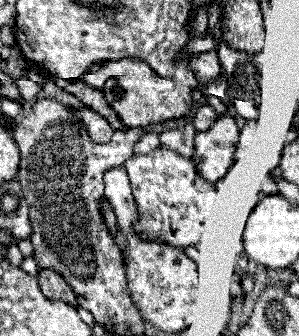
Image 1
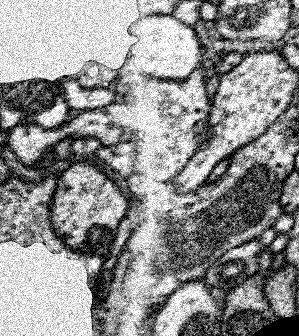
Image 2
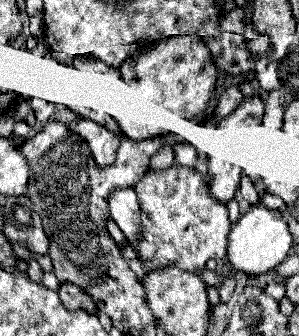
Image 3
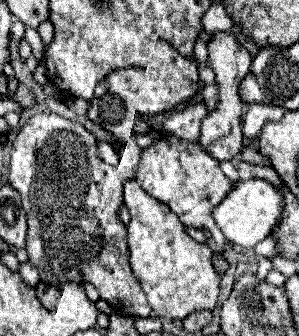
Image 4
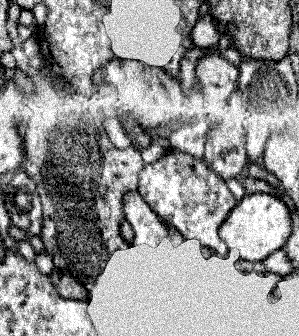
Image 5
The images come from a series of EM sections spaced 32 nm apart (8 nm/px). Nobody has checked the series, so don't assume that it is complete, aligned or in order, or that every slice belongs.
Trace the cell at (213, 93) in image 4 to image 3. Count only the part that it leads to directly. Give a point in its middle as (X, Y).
(229, 101)

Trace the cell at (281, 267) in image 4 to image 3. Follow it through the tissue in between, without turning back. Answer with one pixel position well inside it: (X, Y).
(298, 288)

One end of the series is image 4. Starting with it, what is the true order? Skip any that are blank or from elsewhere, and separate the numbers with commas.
4, 5, 2, 1, 3

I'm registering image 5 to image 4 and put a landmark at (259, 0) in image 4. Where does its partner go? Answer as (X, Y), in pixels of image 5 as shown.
(245, 16)

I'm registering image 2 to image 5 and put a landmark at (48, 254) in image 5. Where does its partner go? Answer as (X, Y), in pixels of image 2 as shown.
(270, 225)

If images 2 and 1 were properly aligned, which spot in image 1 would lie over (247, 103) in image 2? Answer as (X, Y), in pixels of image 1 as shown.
(163, 281)

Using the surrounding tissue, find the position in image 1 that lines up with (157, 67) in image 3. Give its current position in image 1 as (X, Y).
(136, 86)

